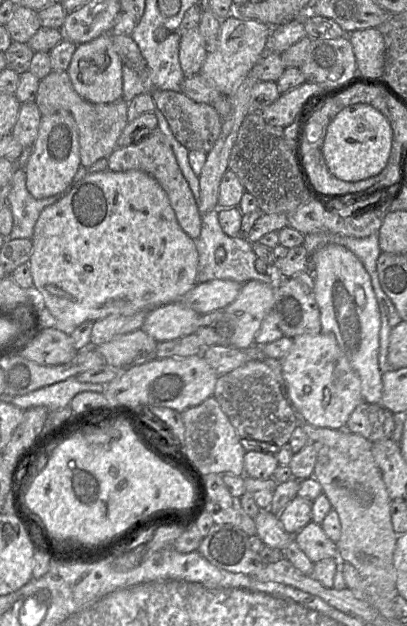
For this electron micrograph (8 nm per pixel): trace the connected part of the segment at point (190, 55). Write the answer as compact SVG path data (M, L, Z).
M198 25L181 35L178 57L185 78L200 72L206 54L206 43Z

